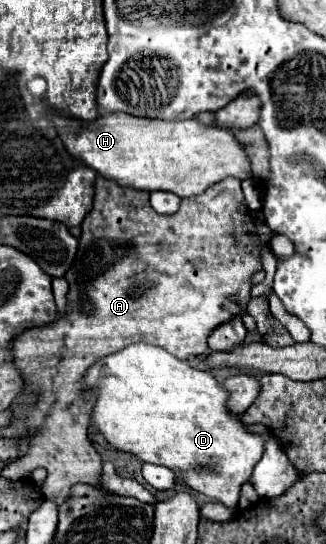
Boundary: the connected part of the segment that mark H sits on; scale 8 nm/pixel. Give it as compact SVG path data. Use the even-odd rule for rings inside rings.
M106 113L90 125L56 115L52 115L52 121L58 127L60 139L66 143L70 155L124 187L172 191L178 197L190 197L200 195L226 177L236 177L240 181L252 177L246 149L232 131L202 125L196 119L162 121L140 119L126 113Z

